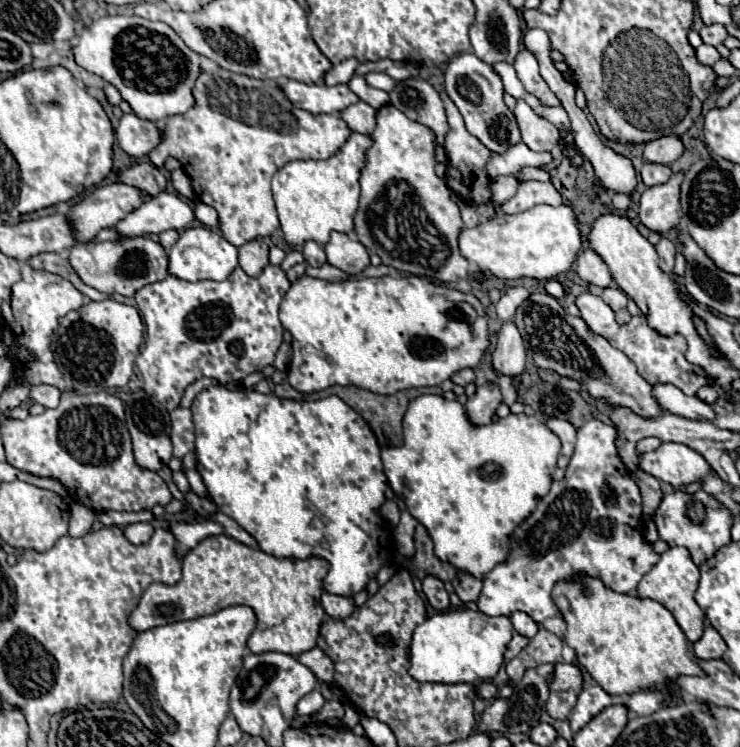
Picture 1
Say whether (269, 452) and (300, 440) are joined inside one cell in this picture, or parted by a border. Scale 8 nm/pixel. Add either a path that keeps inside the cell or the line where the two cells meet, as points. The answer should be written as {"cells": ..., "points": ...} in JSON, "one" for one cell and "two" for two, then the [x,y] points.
{"cells":"one","points":[[281,438]]}

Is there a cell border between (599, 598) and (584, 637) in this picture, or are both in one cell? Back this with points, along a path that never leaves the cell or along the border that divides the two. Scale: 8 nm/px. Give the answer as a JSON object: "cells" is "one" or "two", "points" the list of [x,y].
{"cells":"one","points":[[590,618]]}

